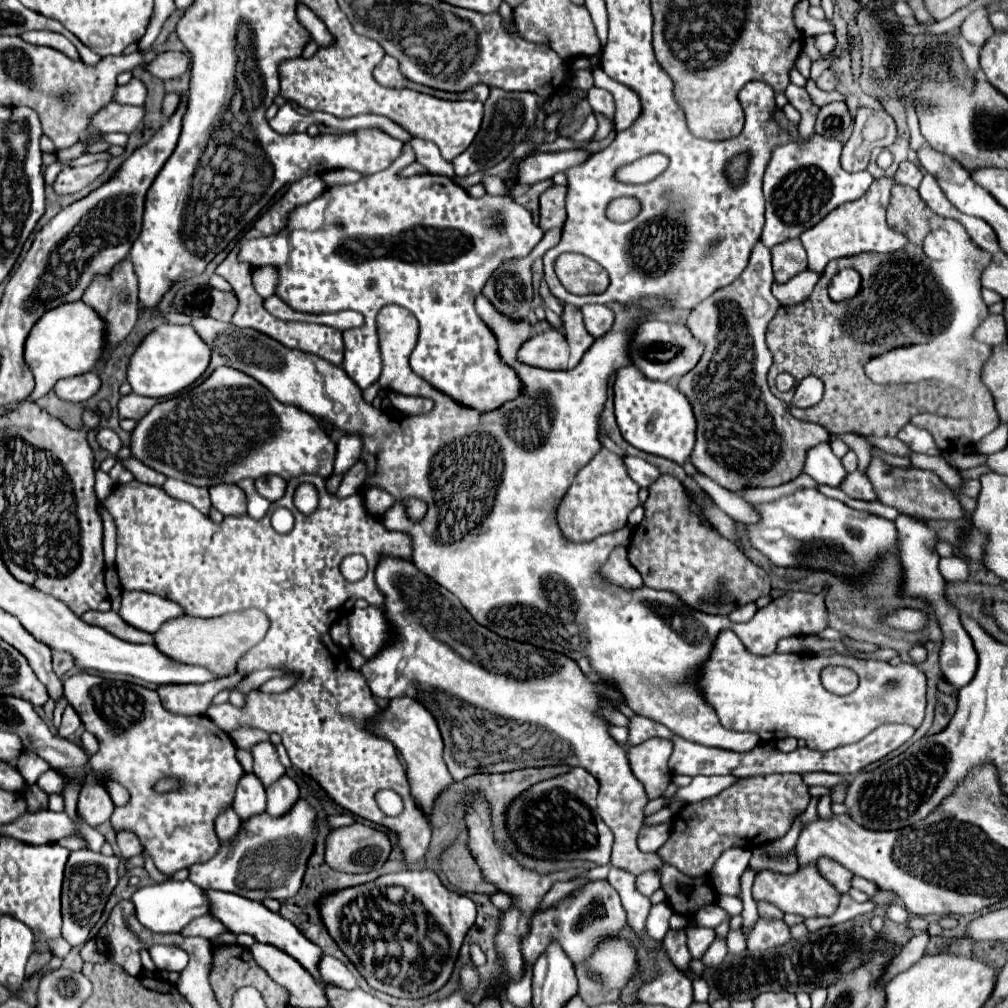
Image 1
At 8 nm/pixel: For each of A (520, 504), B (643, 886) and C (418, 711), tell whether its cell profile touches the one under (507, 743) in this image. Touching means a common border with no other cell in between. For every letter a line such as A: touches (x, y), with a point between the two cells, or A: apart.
A: touches (481, 623)
B: touches (649, 871)
C: touches (437, 726)

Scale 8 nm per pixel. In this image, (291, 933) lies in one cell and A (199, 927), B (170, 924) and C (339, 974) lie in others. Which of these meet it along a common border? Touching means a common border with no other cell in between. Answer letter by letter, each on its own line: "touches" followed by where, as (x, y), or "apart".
A: touches (220, 921)
B: touches (207, 900)
C: touches (317, 968)

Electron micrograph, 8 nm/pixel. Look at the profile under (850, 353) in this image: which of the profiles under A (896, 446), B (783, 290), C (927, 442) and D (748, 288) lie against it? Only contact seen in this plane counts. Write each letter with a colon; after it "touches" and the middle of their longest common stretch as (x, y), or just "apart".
A: touches (882, 436)
B: touches (807, 297)
C: touches (900, 429)
D: touches (770, 388)

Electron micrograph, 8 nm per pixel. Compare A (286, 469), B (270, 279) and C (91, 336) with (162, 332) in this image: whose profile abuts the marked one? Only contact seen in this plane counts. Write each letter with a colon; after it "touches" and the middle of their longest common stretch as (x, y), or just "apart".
A: touches (172, 394)
B: apart
C: apart

